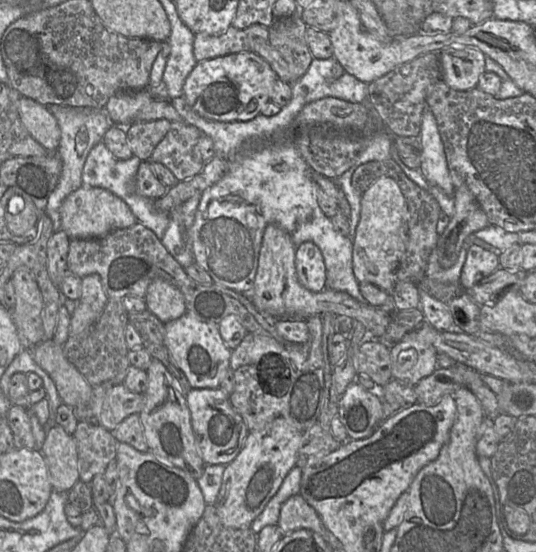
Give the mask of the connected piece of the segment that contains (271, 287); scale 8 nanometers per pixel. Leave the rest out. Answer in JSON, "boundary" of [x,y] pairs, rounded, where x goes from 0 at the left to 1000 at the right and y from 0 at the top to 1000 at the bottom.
{"boundary":[[[513,406],[496,409],[483,458],[474,520],[468,543],[479,560],[507,578],[563,578],[603,572],[606,567],[644,571],[646,545],[657,545],[653,534],[618,524],[582,529],[565,520],[552,496],[550,451],[541,426]]]}

